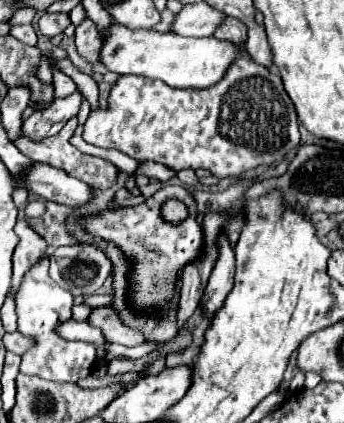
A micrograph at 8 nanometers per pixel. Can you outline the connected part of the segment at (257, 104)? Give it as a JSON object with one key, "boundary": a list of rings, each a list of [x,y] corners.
{"boundary":[[[250,56],[238,58],[234,66],[226,72],[222,82],[204,90],[180,90],[170,88],[160,80],[150,80],[142,76],[120,76],[116,86],[108,98],[108,110],[90,112],[82,138],[88,144],[102,148],[116,148],[136,160],[154,160],[160,162],[174,172],[182,168],[206,168],[216,178],[238,176],[246,170],[254,170],[258,166],[268,166],[284,160],[292,148],[300,144],[300,130],[294,104],[286,94],[282,80],[274,70],[268,70],[256,64]]]}

